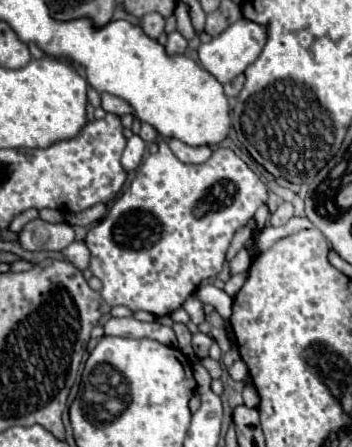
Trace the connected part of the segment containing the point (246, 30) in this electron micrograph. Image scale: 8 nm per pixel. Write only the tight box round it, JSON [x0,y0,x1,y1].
[199,19,265,83]

